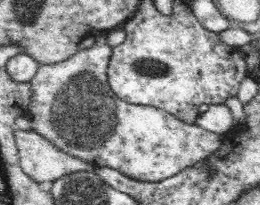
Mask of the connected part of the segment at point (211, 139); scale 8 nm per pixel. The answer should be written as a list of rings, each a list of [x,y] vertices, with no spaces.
[[[101,34],[95,37],[91,48],[78,49],[77,54],[63,62],[39,66],[30,80],[32,97],[27,117],[32,130],[50,140],[63,152],[95,168],[115,169],[141,182],[159,182],[171,178],[182,170],[195,167],[197,162],[205,162],[215,150],[219,150],[226,140],[224,136],[209,132],[196,124],[181,122],[181,119],[156,106],[130,105],[112,91],[107,78],[107,66],[111,58],[111,46],[107,43],[107,36],[108,34]]]

